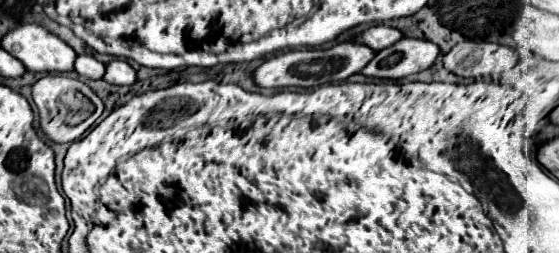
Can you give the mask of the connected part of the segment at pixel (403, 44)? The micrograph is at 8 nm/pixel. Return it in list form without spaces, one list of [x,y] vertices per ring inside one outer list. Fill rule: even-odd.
[[[402,38],[394,46],[374,54],[374,58],[360,70],[360,74],[380,80],[398,80],[430,68],[438,56],[440,50],[436,44],[428,40]]]

